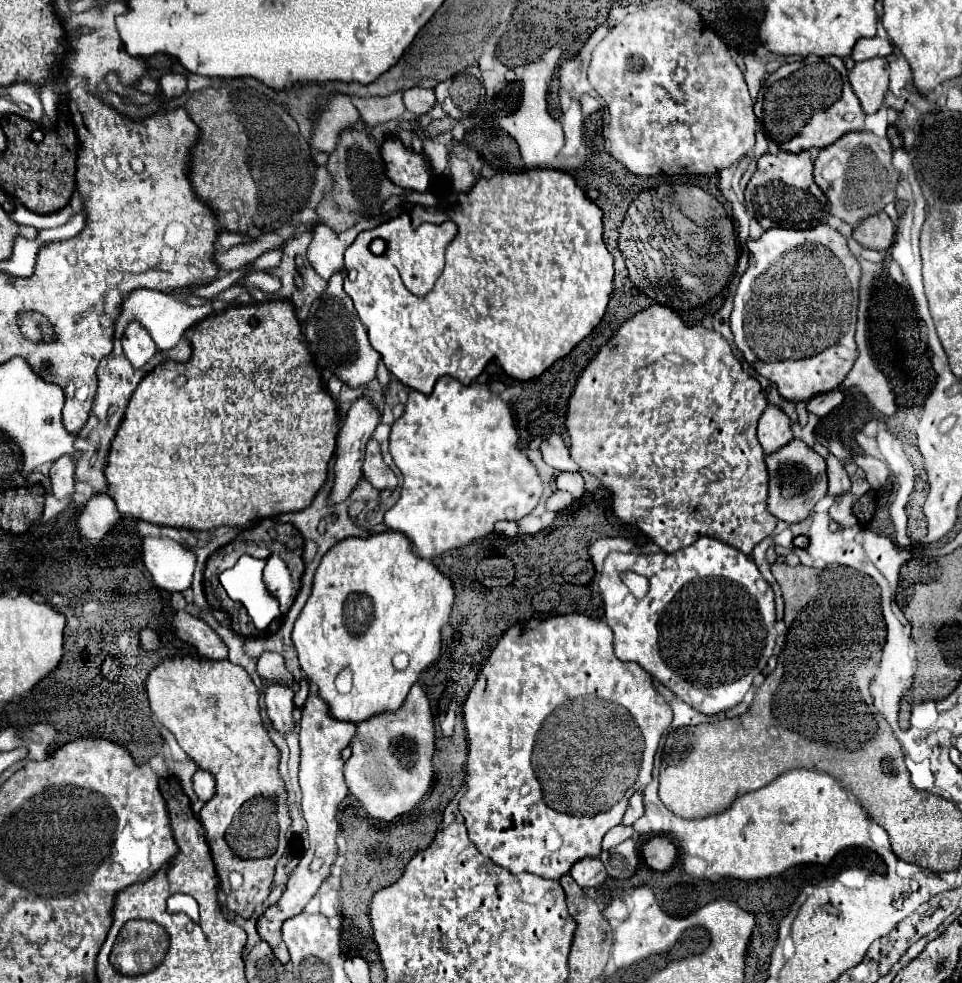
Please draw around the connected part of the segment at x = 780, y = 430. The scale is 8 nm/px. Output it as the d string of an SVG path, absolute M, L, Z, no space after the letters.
M768 405L758 423L758 441L764 453L770 455L780 447L784 447L786 443L790 443L792 439L794 439L792 423L788 421L788 417L784 417L784 413Z

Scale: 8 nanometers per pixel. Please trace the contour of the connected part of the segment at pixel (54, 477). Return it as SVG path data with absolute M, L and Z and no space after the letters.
M62 457L52 465L50 481L52 481L52 495L56 499L64 499L74 493L74 469L76 465L70 457Z

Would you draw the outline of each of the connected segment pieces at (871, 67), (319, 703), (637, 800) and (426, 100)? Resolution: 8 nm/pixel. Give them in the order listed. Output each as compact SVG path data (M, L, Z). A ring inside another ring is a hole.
M868 59L854 65L848 75L850 87L860 99L864 113L876 113L888 91L888 61L886 59Z
M310 693L304 707L302 707L302 719L300 719L300 789L302 789L302 811L306 819L306 829L310 837L310 849L300 859L298 867L288 879L288 885L280 897L280 901L274 907L268 907L264 915L256 921L258 933L264 941L268 941L276 953L276 957L282 963L288 963L288 949L280 937L282 923L304 911L306 903L314 897L322 881L330 875L330 865L336 859L336 835L338 835L338 805L348 795L348 787L344 783L344 759L340 757L340 751L350 743L350 739L356 735L356 727L348 721L338 721L330 715L330 707L322 701L318 693Z
M634 793L630 797L630 803L628 803L628 809L626 809L626 815L622 819L622 825L634 825L636 819L640 819L644 815L644 803L642 803L642 793Z
M412 87L404 91L404 107L412 111L416 117L426 115L436 103L434 89L422 89L422 87Z

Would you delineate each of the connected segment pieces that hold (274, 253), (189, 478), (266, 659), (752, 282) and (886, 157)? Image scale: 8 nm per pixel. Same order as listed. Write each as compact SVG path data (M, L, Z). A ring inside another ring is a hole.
M278 245L278 247L274 247L274 249L270 249L270 251L266 251L258 261L254 261L250 267L254 267L254 269L272 269L272 267L276 267L278 263L280 263L280 257L282 257L282 249L284 249L284 245Z
M268 301L268 303L252 303L252 305L238 305L228 307L220 317L214 333L202 333L202 321L196 323L186 331L186 339L192 343L192 357L184 365L158 365L152 373L148 373L140 385L136 387L130 405L126 409L126 417L112 441L108 465L104 469L108 481L108 495L114 499L116 509L122 517L142 519L154 525L168 525L178 529L194 529L194 531L208 531L216 527L250 527L260 517L274 517L286 511L300 511L306 509L318 489L324 485L328 475L328 461L336 449L336 435L340 431L340 415L336 399L324 389L320 371L314 365L314 357L306 345L306 337L302 335L294 305L290 301ZM184 373L188 383L184 387L176 387L176 375Z
M264 653L258 659L256 669L258 669L258 675L268 683L278 683L278 681L282 681L282 685L294 683L294 675L286 669L284 657L280 657L278 653Z
M816 225L804 231L774 227L764 231L760 239L748 239L748 251L750 265L740 279L730 315L736 347L758 375L778 387L786 401L808 403L814 395L838 389L858 357L854 331L862 267L850 253L846 237L830 225Z
M868 131L846 133L832 145L824 147L814 159L814 181L828 197L830 213L856 227L862 219L884 211L894 201L900 173L892 165L892 145L884 137Z

